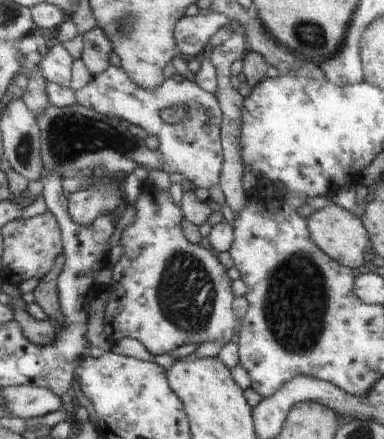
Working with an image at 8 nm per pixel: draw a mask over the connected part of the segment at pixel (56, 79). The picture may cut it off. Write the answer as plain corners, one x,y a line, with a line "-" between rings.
57,41
49,44
47,56
42,58
36,67
42,72
46,82
57,83
63,88
71,88
69,84
73,60
65,47

